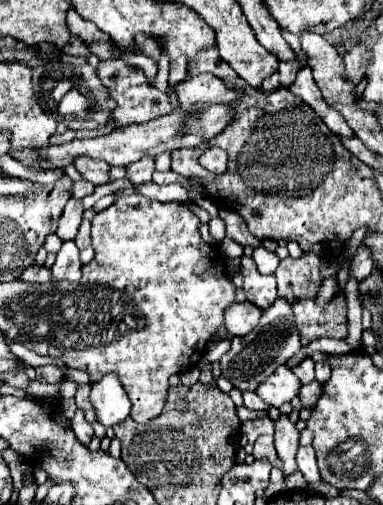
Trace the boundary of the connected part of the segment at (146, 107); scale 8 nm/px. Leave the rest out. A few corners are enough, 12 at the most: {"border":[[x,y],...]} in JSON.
{"border":[[120,59],[96,73],[116,107],[110,123],[150,121],[170,113],[168,95]]}

